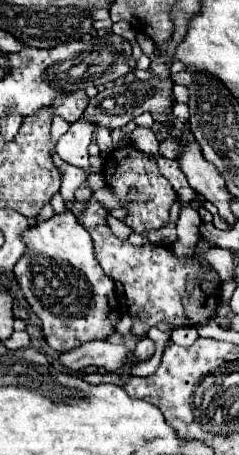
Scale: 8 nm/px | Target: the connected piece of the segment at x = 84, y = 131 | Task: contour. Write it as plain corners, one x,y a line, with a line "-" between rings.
79,119
75,123
71,123
69,131
57,141
57,155
69,163
75,165
79,169
89,169
89,155
87,155
87,147
91,143
93,131
95,131
97,123
85,119

